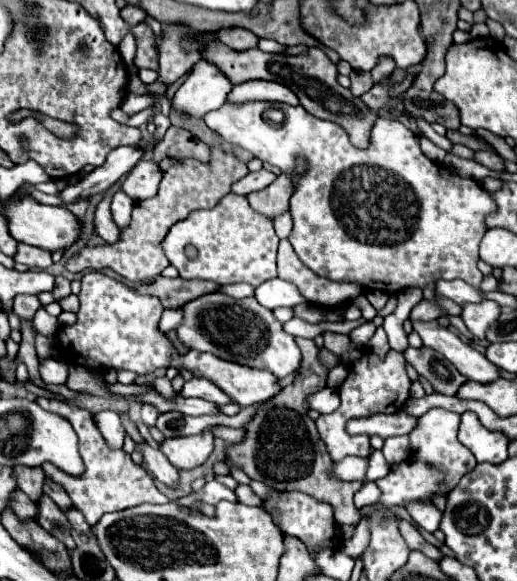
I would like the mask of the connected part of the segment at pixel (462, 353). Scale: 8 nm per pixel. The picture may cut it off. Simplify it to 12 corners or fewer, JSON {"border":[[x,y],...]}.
{"border":[[413,321],[435,347],[469,381],[493,383],[499,367],[437,321]]}

